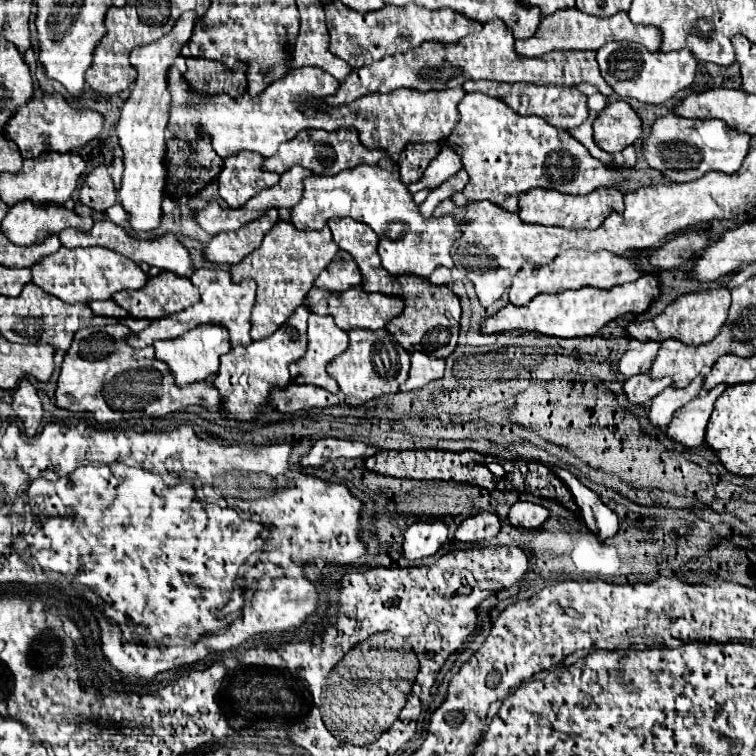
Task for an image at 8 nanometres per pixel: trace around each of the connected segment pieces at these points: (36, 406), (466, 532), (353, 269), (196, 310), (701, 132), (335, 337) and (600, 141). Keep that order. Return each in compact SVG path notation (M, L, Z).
M23 378L19 382L19 388L13 394L11 406L17 414L17 418L21 418L25 432L29 436L35 436L37 428L41 424L41 418L43 418L43 406L41 406L41 400L37 396L37 390L31 386L31 382L27 378Z
M481 512L469 520L463 520L455 532L455 540L459 542L481 542L499 534L499 518L495 512Z
M343 250L337 252L333 262L315 280L315 286L325 290L347 290L359 284L361 284L361 274L357 270L357 264L353 262L351 254Z
M199 268L193 272L191 276L191 282L199 288L199 294L201 294L201 302L197 302L195 306L179 312L179 314L169 314L167 318L159 318L155 322L151 322L145 330L137 332L137 334L129 334L129 346L131 348L145 348L145 346L151 346L155 344L157 340L171 340L175 336L181 336L185 332L189 332L191 328L197 328L201 324L219 324L219 326L225 326L229 330L229 342L231 342L231 348L243 344L251 344L251 336L249 336L249 330L251 330L251 308L253 308L253 302L255 302L255 282L253 280L245 280L245 282L239 282L235 284L231 280L231 274L227 270L207 270L207 268Z
M665 114L657 118L651 134L643 140L641 154L649 168L659 170L671 182L691 182L711 170L733 174L747 156L747 134L731 130L723 120L697 120Z
M311 314L307 352L303 358L299 358L299 362L289 366L291 380L295 384L313 384L325 388L331 394L337 394L339 386L335 386L335 380L325 372L325 366L329 364L329 360L345 352L347 346L347 332L337 328L331 316Z
M625 100L609 102L593 120L593 140L601 150L609 154L619 154L639 136L641 118Z

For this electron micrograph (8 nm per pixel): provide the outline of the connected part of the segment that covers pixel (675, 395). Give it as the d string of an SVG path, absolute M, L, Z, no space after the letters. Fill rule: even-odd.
M703 376L697 378L697 382L693 382L693 386L689 388L681 388L681 390L675 390L675 388L665 388L661 394L657 394L651 402L649 402L649 408L647 408L647 414L645 418L649 420L651 426L655 428L663 428L667 426L667 422L671 420L671 416L683 406L687 404L691 398L699 396L699 386L703 384Z

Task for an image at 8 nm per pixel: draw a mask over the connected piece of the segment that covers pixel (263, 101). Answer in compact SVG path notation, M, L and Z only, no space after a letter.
M171 64L167 72L167 84L171 92L171 108L169 108L169 128L175 138L185 142L195 142L195 138L211 138L213 150L221 158L235 156L243 150L259 152L263 158L269 158L277 152L277 148L295 138L299 130L337 130L341 126L353 126L359 132L359 140L367 148L387 150L389 156L397 156L405 150L407 144L413 142L443 142L449 138L451 130L455 130L459 122L457 104L465 96L463 88L453 90L395 90L389 94L367 94L351 104L343 104L337 108L313 108L313 92L315 96L331 94L331 74L319 68L297 68L291 70L283 80L271 84L261 96L251 98L243 94L239 98L231 96L203 96L195 94L187 80L183 78L177 64Z

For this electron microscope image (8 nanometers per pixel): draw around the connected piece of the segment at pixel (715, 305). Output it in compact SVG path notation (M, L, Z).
M717 288L717 290L707 290L701 294L687 294L677 298L673 304L669 304L659 316L655 316L653 320L645 320L645 322L631 322L627 326L627 338L631 340L639 340L639 342L647 342L647 340L669 340L675 338L679 342L691 344L691 346L699 346L705 342L711 342L711 338L715 338L721 330L721 326L727 320L727 310L729 310L729 302L731 302L731 294L729 288Z

